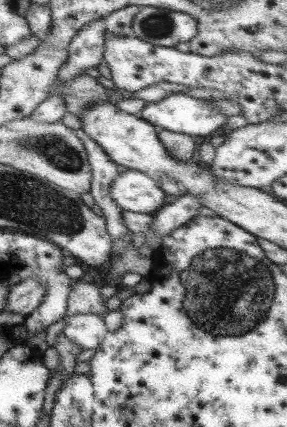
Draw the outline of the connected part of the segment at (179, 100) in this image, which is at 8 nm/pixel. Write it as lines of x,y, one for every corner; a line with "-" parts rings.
177,92
141,109
141,120
162,129
197,137
210,136
226,124
227,115
211,108
209,100

